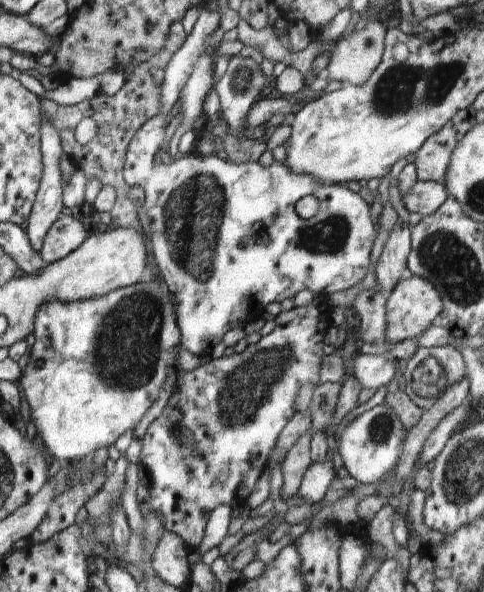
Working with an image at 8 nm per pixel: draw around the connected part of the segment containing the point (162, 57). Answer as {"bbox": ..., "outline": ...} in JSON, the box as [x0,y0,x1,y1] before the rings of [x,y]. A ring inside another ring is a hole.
{"bbox":[40,21,187,233],"outline":[[[181,21],[174,22],[165,38],[161,51],[154,53],[147,61],[135,68],[131,68],[131,79],[126,82],[118,93],[108,96],[99,91],[93,98],[78,104],[64,106],[41,96],[40,111],[47,121],[59,132],[62,151],[66,153],[74,165],[81,168],[87,179],[96,177],[102,185],[112,185],[116,191],[116,200],[109,212],[111,223],[116,228],[136,229],[142,233],[142,223],[139,219],[140,203],[129,197],[130,185],[124,180],[123,168],[129,142],[137,130],[160,110],[160,85],[164,78],[164,69],[171,56],[184,44],[187,34],[183,30]],[[91,118],[98,125],[96,136],[87,144],[80,145],[74,138],[76,123],[82,119]]]}

